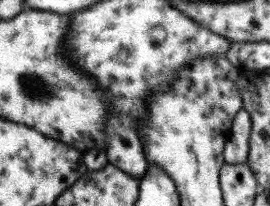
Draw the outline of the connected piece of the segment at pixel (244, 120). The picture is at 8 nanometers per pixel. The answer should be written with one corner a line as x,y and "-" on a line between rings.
242,108
233,116
231,128
223,147
223,163
236,165
246,162
250,131
250,117

